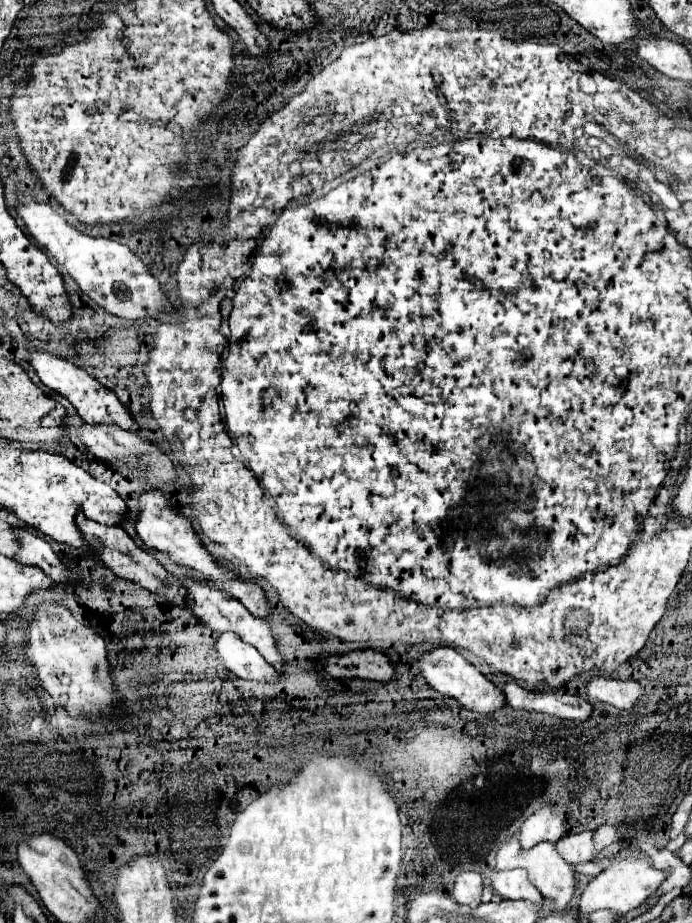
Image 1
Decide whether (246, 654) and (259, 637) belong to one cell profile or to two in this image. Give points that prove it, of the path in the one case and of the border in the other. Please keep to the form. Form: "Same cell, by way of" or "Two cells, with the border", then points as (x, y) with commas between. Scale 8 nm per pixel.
Two cells, with the border (225, 632), (232, 632), (240, 637), (242, 641), (253, 645), (258, 650), (258, 653), (279, 672)

